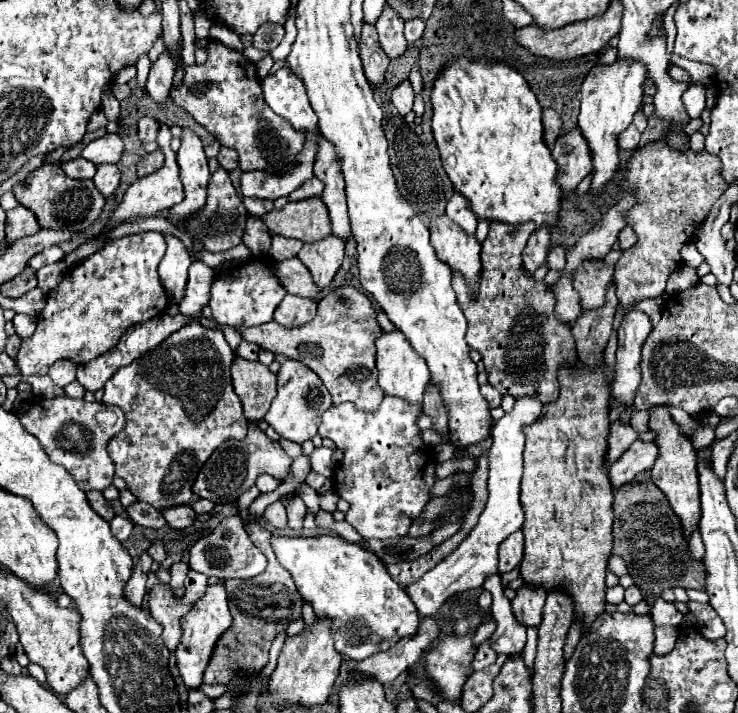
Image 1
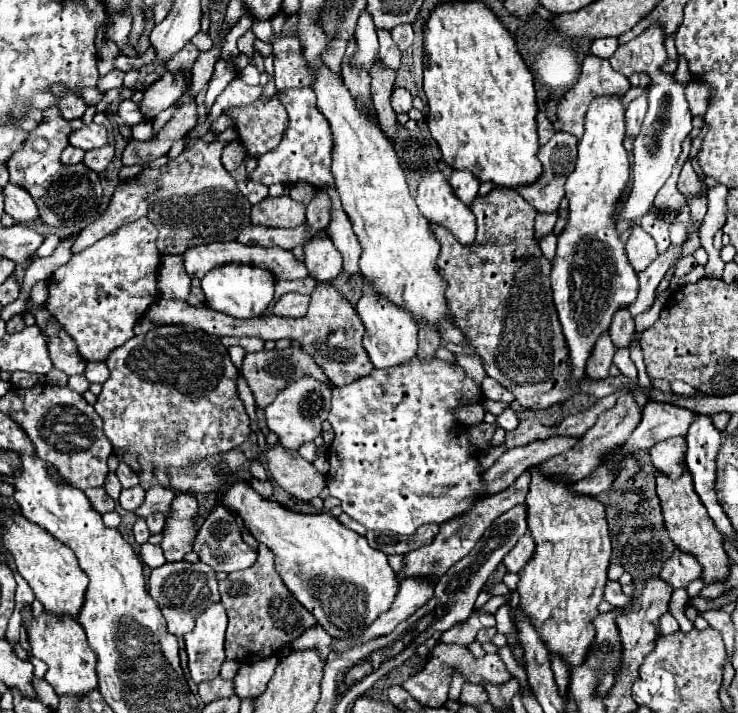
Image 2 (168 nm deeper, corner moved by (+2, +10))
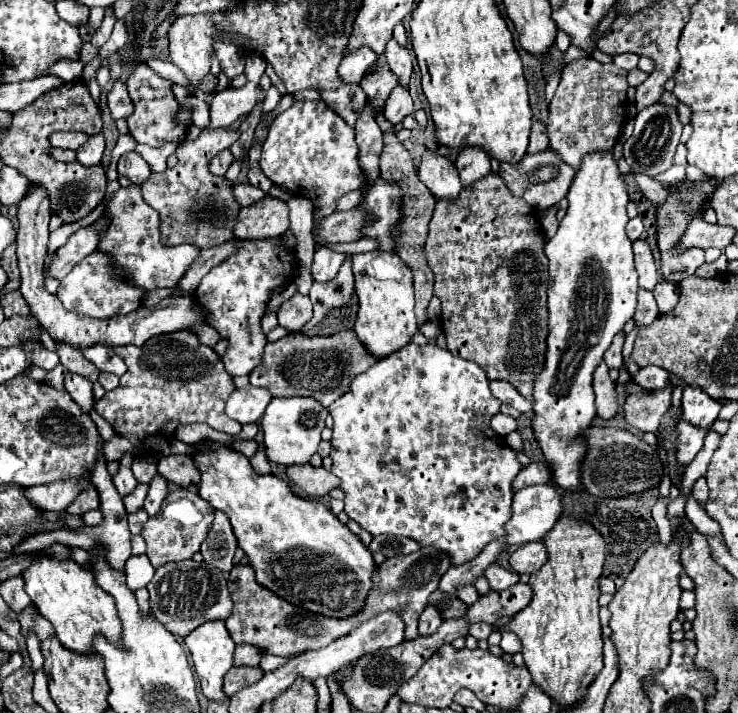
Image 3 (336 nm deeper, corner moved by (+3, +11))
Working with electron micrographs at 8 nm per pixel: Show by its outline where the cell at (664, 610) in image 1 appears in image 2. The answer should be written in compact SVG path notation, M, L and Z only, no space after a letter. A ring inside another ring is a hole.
M674 550L674 554L664 562L660 576L674 588L686 588L692 580L700 578L700 572L702 568L692 554L680 554L680 550Z

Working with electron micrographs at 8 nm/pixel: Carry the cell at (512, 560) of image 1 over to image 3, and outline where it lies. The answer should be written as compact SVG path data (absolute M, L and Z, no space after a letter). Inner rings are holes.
M533 541L533 543L525 543L521 545L513 555L511 555L511 567L517 573L533 573L537 571L547 559L547 549L541 541Z

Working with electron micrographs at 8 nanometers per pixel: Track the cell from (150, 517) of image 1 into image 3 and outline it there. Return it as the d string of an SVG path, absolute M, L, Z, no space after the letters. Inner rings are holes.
M125 453L125 455L121 457L121 461L119 461L121 469L119 469L117 477L113 477L113 483L115 483L115 487L117 487L117 491L119 491L121 497L129 495L129 493L137 487L137 479L135 479L133 473L131 473L131 461L133 461L133 455Z

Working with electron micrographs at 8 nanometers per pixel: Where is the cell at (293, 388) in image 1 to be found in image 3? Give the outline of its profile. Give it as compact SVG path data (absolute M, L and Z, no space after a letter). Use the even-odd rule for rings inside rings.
M277 397L265 409L261 427L265 433L265 451L269 461L279 465L309 463L311 455L317 451L321 441L321 431L325 429L325 419L329 411L313 397Z

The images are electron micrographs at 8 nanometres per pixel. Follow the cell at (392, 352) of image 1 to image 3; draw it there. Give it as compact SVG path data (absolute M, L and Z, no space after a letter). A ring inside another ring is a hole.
M379 251L354 254L352 270L355 273L355 293L359 297L359 313L353 331L365 345L369 355L373 355L375 359L383 359L409 345L413 335L417 333L413 315L413 275L397 255ZM375 275L387 277L379 279Z

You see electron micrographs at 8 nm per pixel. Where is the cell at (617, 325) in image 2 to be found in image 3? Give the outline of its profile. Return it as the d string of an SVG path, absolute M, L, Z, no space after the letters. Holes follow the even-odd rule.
M619 331L617 333L617 337L613 339L613 343L611 343L611 347L607 349L607 353L605 353L605 363L609 365L609 367L615 367L615 369L619 369L619 367L623 367L623 343L625 343L625 333L623 331Z

